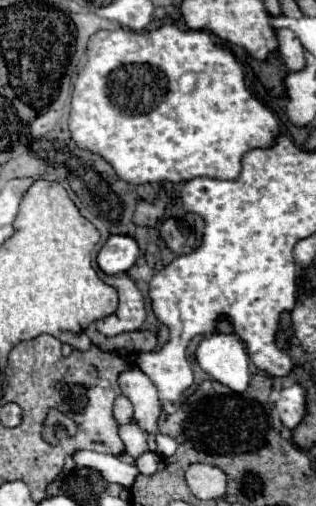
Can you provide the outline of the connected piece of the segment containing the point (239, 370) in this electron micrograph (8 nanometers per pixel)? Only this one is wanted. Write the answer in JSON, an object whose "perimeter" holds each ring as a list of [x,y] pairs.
{"perimeter":[[[219,318],[215,332],[199,342],[197,362],[213,380],[235,392],[243,392],[249,384],[249,356],[227,318]]]}

